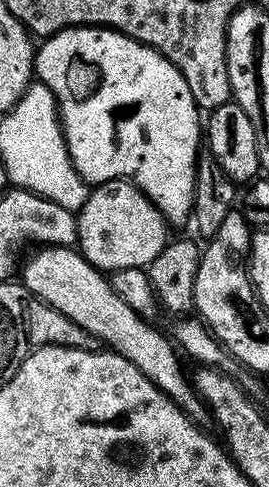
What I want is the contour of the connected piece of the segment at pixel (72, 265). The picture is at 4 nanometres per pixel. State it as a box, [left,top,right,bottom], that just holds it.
[20,246,208,420]

